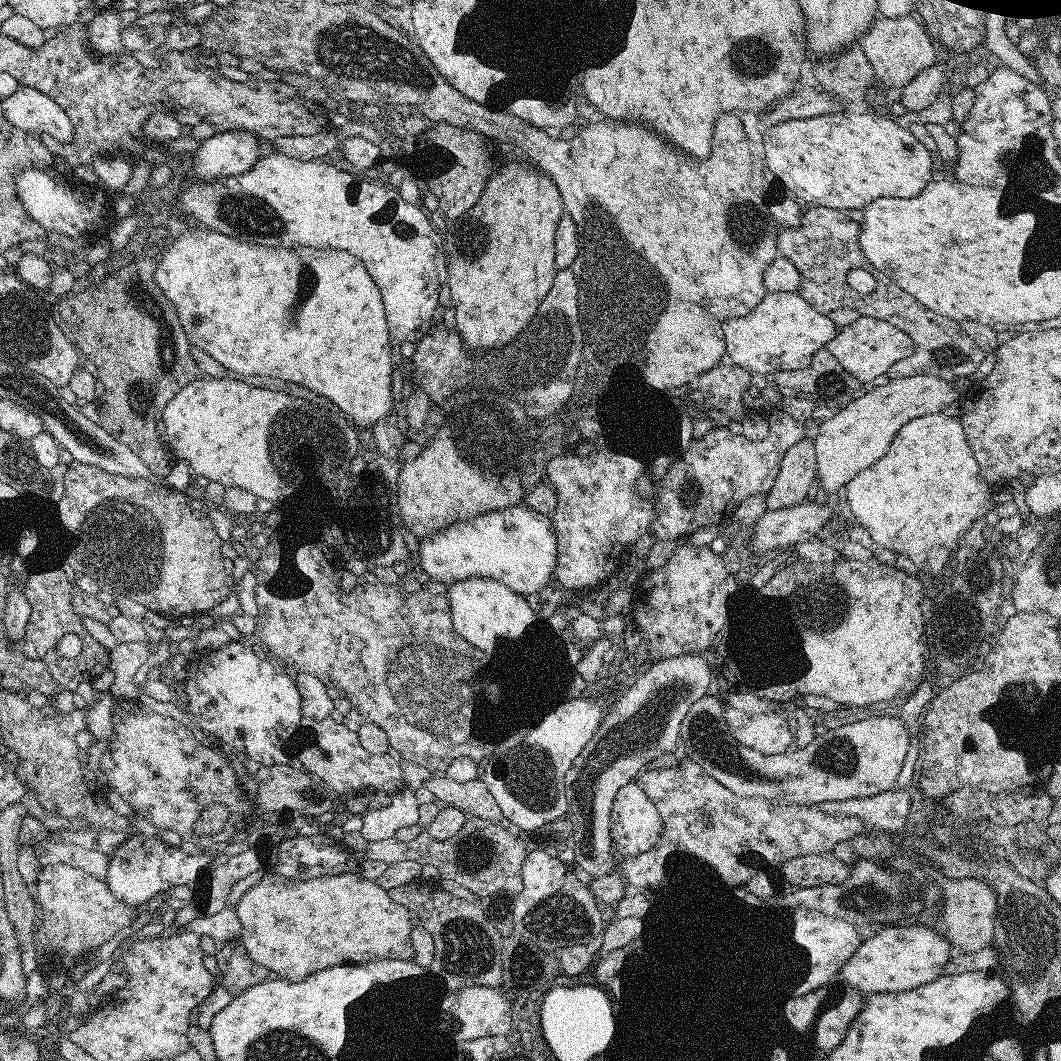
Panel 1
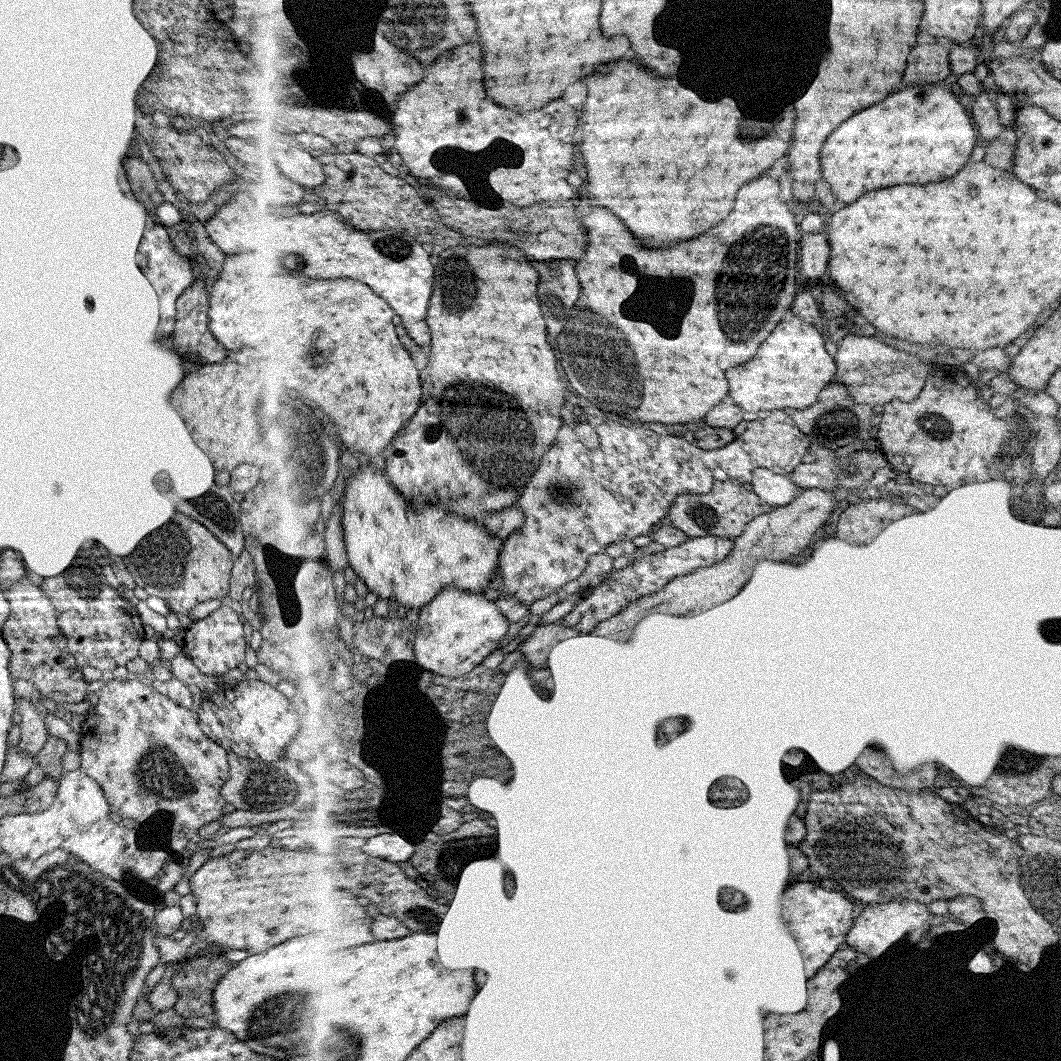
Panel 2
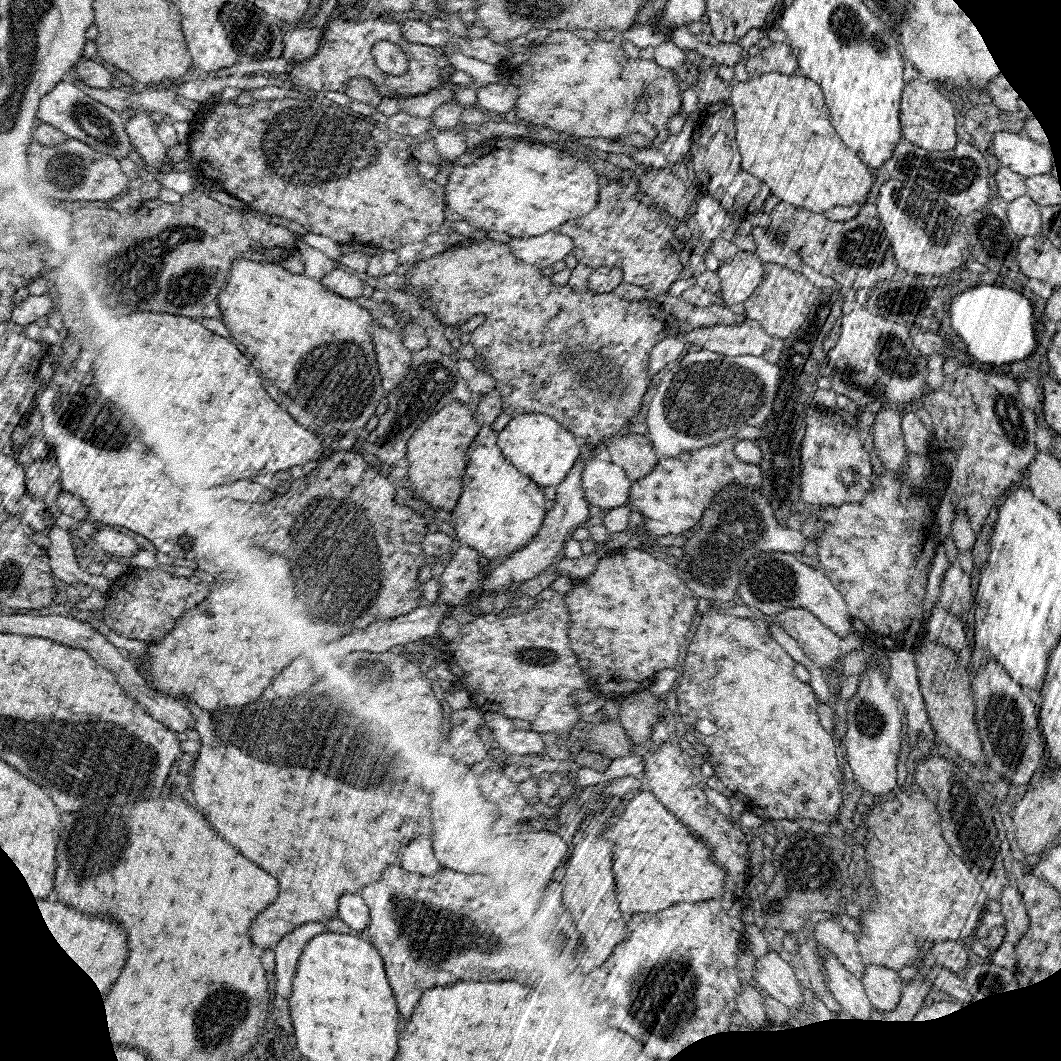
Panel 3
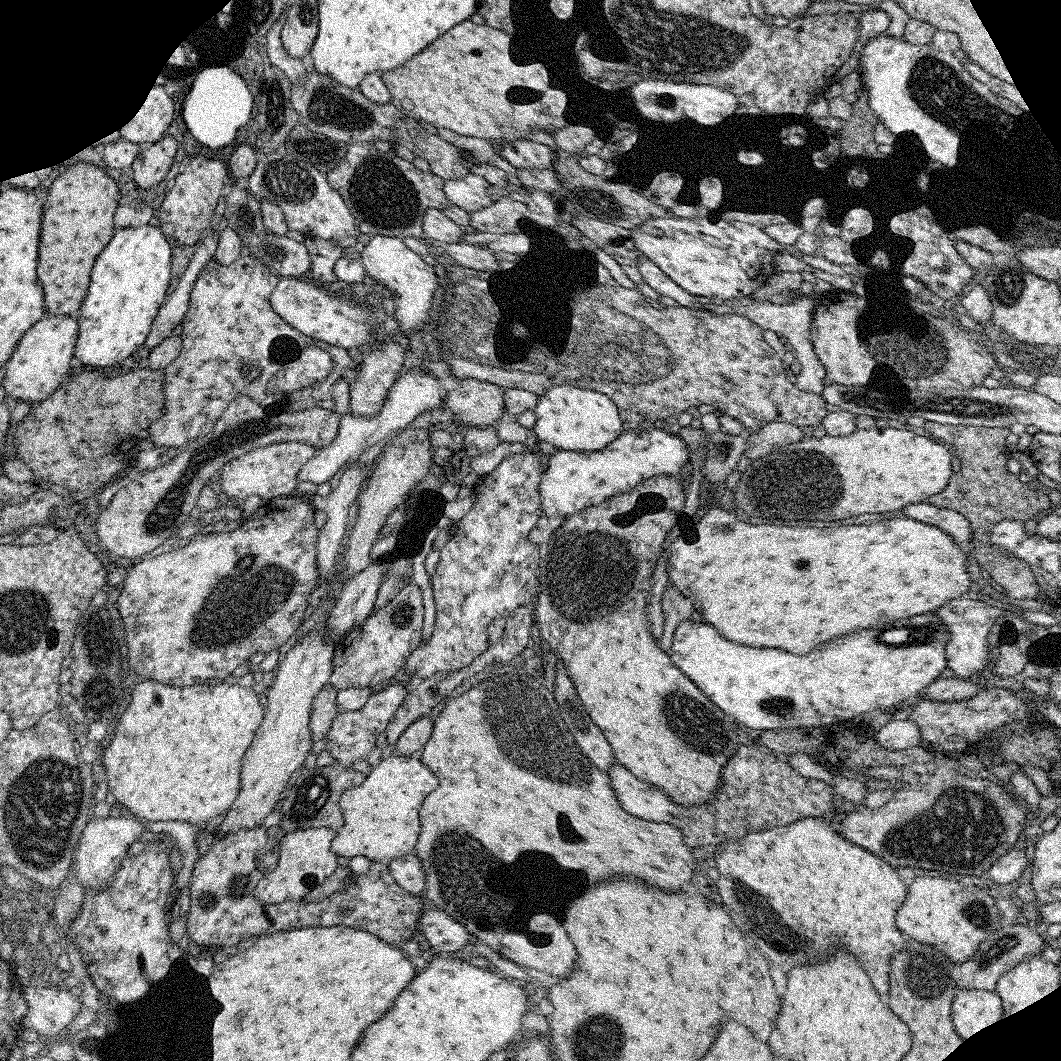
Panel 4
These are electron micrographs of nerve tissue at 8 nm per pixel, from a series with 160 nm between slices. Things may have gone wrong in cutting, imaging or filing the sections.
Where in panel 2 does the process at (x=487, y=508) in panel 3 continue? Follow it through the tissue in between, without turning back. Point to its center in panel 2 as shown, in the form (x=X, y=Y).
(x=388, y=546)

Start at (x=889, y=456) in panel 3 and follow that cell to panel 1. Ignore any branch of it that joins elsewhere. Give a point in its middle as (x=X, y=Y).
(x=610, y=890)

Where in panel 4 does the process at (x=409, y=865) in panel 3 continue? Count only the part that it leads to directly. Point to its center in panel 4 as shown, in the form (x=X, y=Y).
(x=409, y=871)

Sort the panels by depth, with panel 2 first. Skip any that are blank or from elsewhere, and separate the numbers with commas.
2, 4, 1, 3

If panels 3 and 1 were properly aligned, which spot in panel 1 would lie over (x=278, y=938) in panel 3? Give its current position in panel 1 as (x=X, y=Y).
(x=743, y=120)

